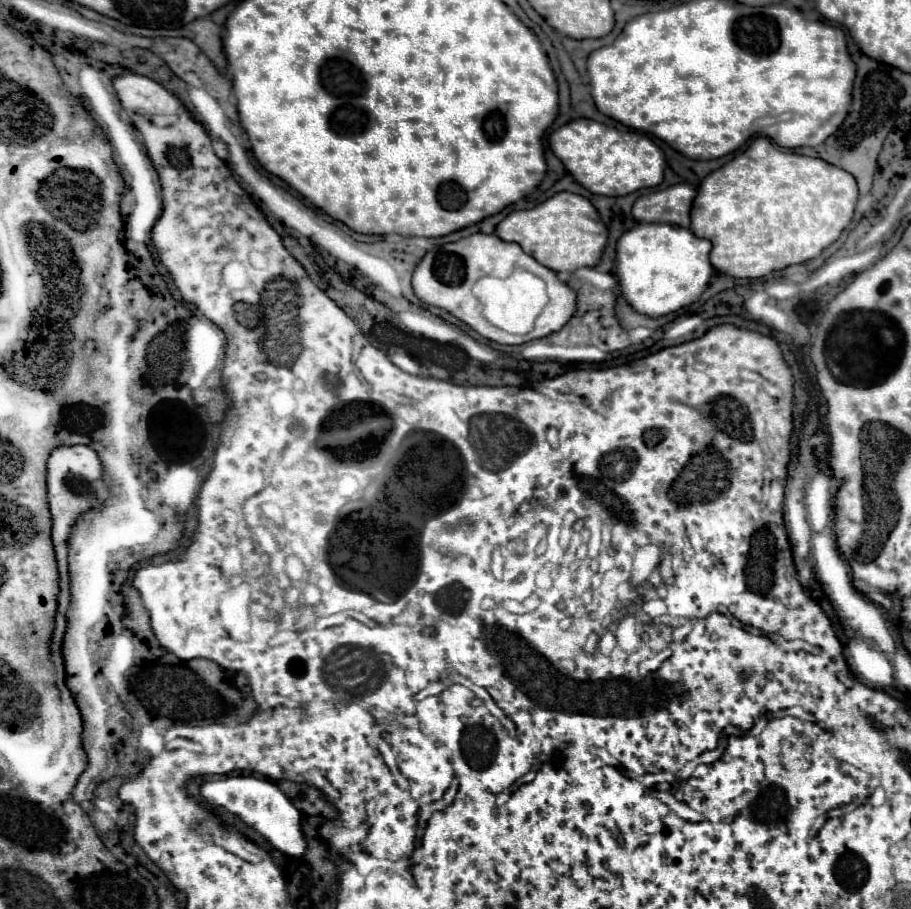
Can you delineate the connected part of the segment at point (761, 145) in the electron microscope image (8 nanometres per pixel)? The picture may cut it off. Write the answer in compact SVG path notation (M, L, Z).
M757 136L745 152L736 154L701 182L693 200L689 230L693 230L697 238L711 240L711 264L715 270L733 278L761 278L773 270L783 270L819 256L849 226L855 202L857 182L849 172L821 158L783 152L775 148L769 138Z

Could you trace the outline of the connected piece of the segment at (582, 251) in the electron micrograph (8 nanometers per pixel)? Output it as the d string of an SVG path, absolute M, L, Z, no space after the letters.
M559 192L531 210L515 210L495 228L505 242L519 244L539 264L555 272L573 272L577 268L595 266L607 244L607 228L593 204L573 192Z

